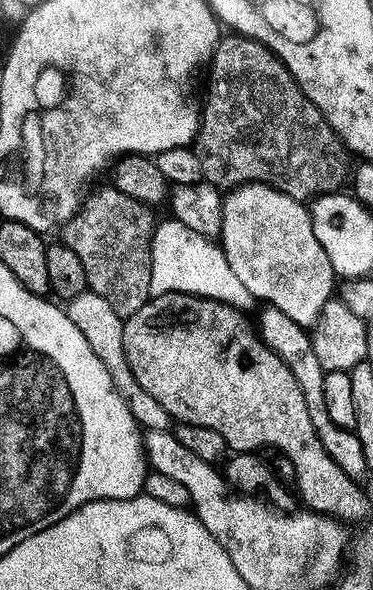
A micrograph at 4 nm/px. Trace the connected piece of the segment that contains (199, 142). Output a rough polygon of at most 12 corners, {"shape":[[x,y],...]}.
{"shape":[[263,43],[211,55],[193,150],[220,189],[300,201],[349,152]]}

